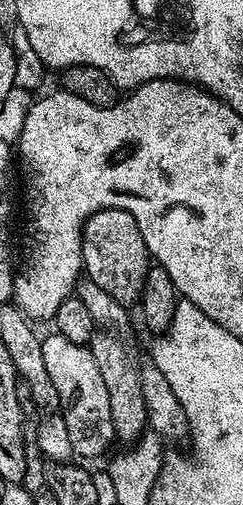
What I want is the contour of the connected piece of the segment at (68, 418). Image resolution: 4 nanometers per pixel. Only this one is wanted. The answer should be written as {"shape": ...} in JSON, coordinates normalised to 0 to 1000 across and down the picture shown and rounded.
{"shape":[[[230,657],[173,669],[181,729],[214,752],[214,768],[247,784],[263,840],[280,840],[280,871],[296,871],[309,901],[387,907],[473,873],[461,848],[461,808],[444,800],[444,768],[412,747],[412,727],[379,713],[366,683],[305,681]]]}

